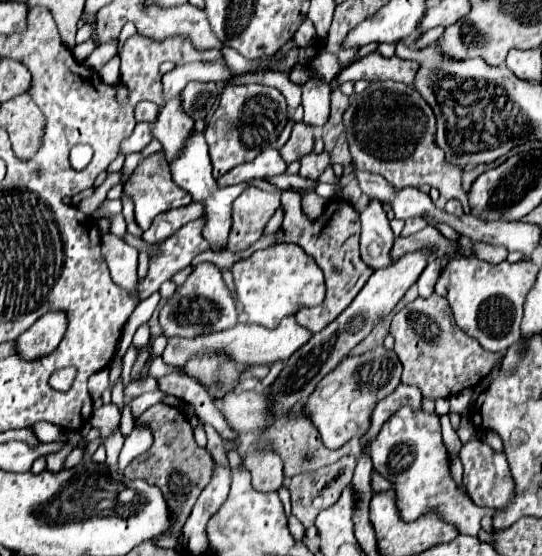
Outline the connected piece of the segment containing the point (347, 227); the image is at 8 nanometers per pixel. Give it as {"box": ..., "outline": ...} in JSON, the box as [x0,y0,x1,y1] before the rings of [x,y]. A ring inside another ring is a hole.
{"box":[275,192,373,332],"outline":[[[283,192],[281,196],[281,208],[285,212],[283,224],[277,232],[275,244],[297,244],[301,246],[309,256],[315,258],[315,262],[321,266],[325,280],[327,280],[327,298],[323,304],[315,308],[303,308],[295,314],[297,322],[311,332],[321,332],[327,324],[331,324],[357,296],[357,292],[365,286],[367,278],[373,274],[373,270],[363,264],[359,256],[359,212],[345,200],[333,198],[325,204],[323,214],[315,220],[305,216],[301,208],[301,194],[299,192]]]}

